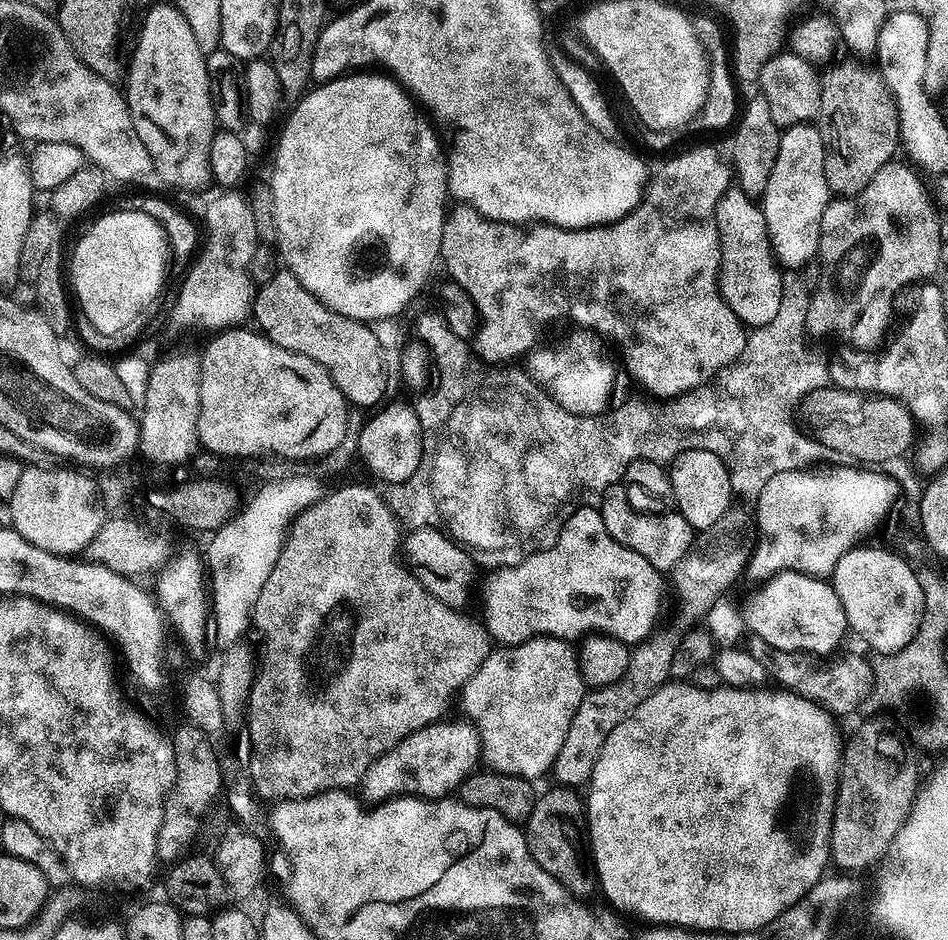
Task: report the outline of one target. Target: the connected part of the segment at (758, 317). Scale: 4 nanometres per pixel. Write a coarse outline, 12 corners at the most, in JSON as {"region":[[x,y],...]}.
{"region":[[739,186],[716,207],[720,292],[749,329],[782,306],[764,209]]}

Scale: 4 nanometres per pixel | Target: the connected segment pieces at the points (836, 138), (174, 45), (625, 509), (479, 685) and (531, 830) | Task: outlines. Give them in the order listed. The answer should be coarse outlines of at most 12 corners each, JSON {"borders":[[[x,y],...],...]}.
{"borders":[[[859,59],[819,73],[829,193],[897,155],[896,99]],[[171,2],[126,60],[134,130],[168,184],[209,183],[205,53]],[[627,487],[598,507],[610,538],[671,573],[694,530],[675,510],[635,512]],[[497,647],[465,684],[491,771],[551,769],[586,685],[577,649]],[[577,789],[541,791],[526,822],[534,862],[578,898],[597,891]]]}

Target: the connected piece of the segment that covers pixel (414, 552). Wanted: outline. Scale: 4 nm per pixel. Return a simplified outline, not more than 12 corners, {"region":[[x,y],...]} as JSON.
{"region":[[436,528],[407,533],[406,563],[438,602],[467,609],[476,564]]}

